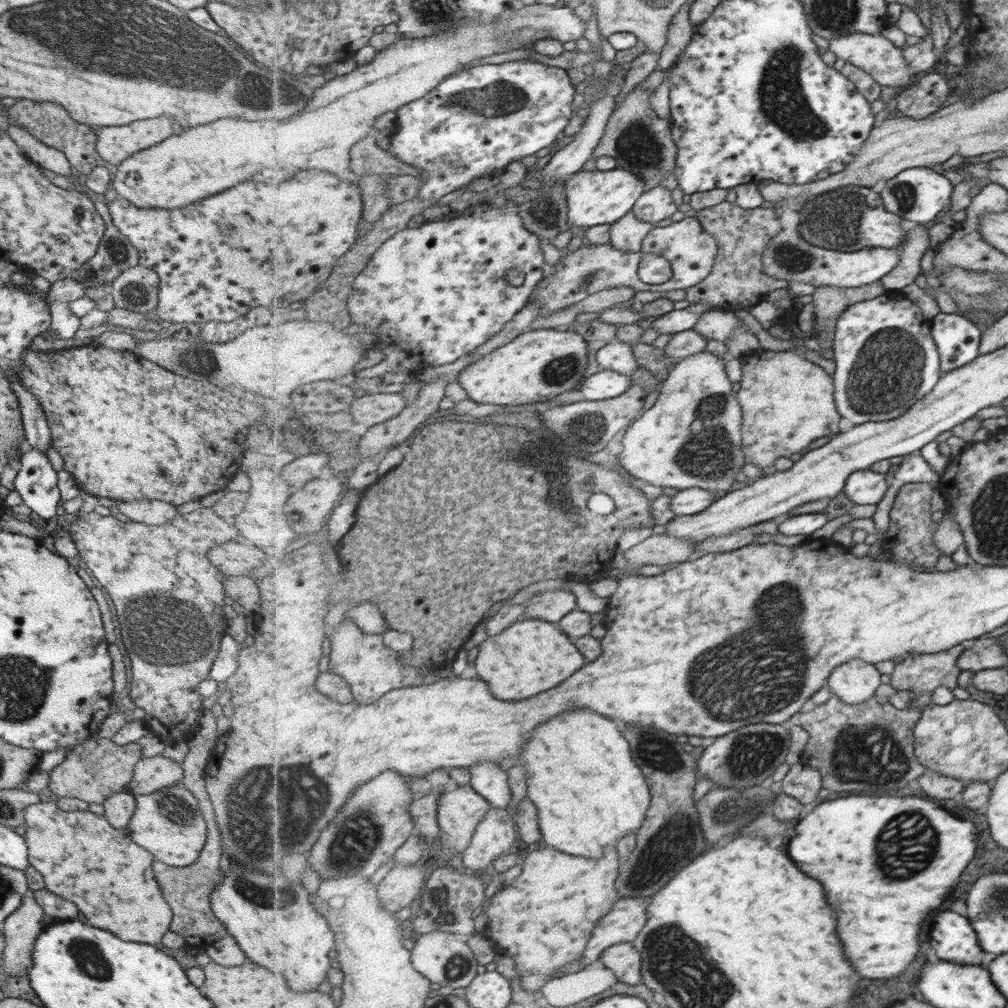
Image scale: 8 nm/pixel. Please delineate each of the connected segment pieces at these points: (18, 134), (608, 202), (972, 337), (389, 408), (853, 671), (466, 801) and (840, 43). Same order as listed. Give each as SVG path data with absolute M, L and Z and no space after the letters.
M9 125L5 131L20 152L30 161L55 174L71 176L70 164L62 152L39 142L28 130L19 126Z
M618 166L616 169L607 171L596 170L594 167L581 170L565 180L565 189L568 197L569 228L579 226L579 228L588 229L601 224L613 225L622 220L633 210L649 186L638 173Z
M939 312L931 321L941 374L974 360L981 340L980 325L971 323L960 312Z
M375 393L355 399L349 409L355 420L370 428L395 418L406 408L405 405L401 393Z
M862 658L850 659L833 671L827 686L843 703L867 703L882 687L881 675L883 674L879 672L876 663Z
M470 784L443 792L439 799L439 825L443 829L443 836L439 839L440 850L448 848L450 855L456 852L465 852L470 847L471 839L474 838L478 825L482 823L491 809L490 801L485 796L481 796Z
M855 33L834 38L829 40L829 50L837 59L841 58L867 71L880 85L897 87L899 91L916 82L919 76L912 70L910 64L907 64L904 49L899 48L894 41L882 34Z

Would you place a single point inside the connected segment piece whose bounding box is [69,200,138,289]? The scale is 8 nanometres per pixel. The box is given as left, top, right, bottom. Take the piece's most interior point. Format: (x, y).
(114, 254)

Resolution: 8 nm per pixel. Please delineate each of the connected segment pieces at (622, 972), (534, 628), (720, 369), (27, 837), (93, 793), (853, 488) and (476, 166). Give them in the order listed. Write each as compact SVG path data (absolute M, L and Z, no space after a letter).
M621 943L605 950L601 955L601 960L606 968L616 973L621 982L635 986L644 980L641 976L641 956L634 943Z
M524 618L501 634L480 643L478 656L473 663L478 678L487 682L495 697L505 701L521 701L565 683L589 662L559 624Z
M699 352L679 360L677 364L668 373L668 377L662 383L662 389L658 394L655 404L641 414L641 416L627 427L625 434L621 440L623 446L622 451L618 454L617 460L626 469L626 471L633 477L640 478L655 486L665 488L676 488L679 491L689 488L701 488L710 490L715 493L717 490L731 491L731 486L735 481L742 479L743 466L747 463L746 451L743 444L743 423L744 412L741 410L741 403L738 401L738 395L733 390L733 381L730 379L729 373L726 369L727 359L722 356L717 356L713 352Z
M39 801L37 804L30 804L26 806L23 810L23 826L25 826L25 832L22 835L23 840L26 844L27 849L27 860L28 863L41 874L43 878L44 888L49 892L72 902L81 914L84 914L87 922L92 927L101 928L114 934L116 937L119 937L121 940L125 941L135 941L136 943L141 944L150 944L154 945L161 940L161 936L167 932L169 929L169 923L171 922L171 909L170 905L162 899L162 894L160 888L158 887L157 881L155 880L151 863L154 861L151 854L147 854L144 848L141 848L138 844L135 844L131 837L128 835L126 829L116 829L113 828L108 822L107 819L103 816L95 816L91 812L63 812L59 810L57 803L55 801Z
M91 737L73 747L62 762L48 771L47 787L58 797L73 797L87 804L102 804L110 794L127 791L134 764L142 757L142 748L137 743L117 746L110 739Z
M870 468L851 474L847 480L846 496L856 504L879 504L890 485L890 475Z
M525 59L470 67L455 76L449 76L429 95L396 111L394 126L397 132L391 136L388 151L424 172L417 176L420 185L416 198L431 205L446 194L461 190L479 178L490 178L497 170L507 168L511 162L533 156L557 142L558 136L571 120L575 110L573 102L575 85L567 69Z

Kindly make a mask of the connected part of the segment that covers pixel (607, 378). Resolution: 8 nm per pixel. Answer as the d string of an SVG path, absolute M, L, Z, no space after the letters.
M599 370L583 380L578 392L582 395L583 401L599 401L615 398L633 385L633 377L613 370Z

